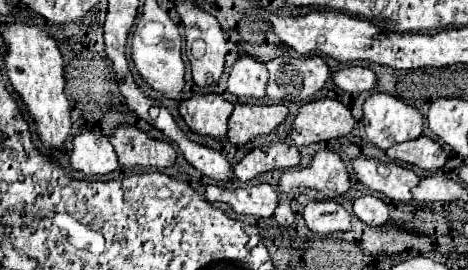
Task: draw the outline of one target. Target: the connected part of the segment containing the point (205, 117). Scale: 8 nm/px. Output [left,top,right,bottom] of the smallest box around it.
[180,94,234,140]

